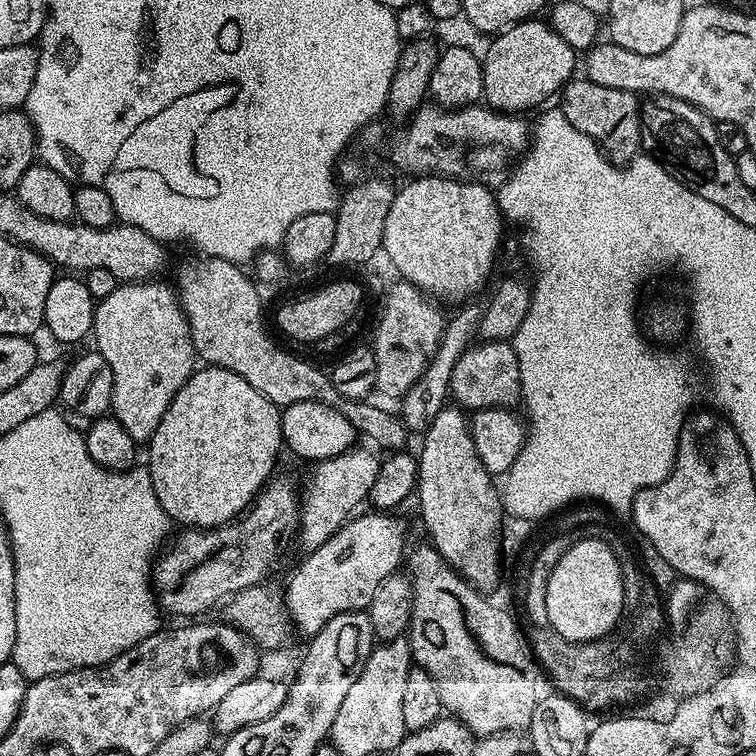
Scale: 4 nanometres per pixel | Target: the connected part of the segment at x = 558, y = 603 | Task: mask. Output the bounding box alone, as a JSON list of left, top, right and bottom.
[546,539,623,641]

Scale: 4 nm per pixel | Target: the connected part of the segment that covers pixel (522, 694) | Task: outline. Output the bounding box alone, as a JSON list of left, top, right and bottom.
[406,542,540,738]

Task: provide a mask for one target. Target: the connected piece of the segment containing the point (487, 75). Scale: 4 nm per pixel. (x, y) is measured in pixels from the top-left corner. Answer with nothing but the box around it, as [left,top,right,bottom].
[482,18,578,114]

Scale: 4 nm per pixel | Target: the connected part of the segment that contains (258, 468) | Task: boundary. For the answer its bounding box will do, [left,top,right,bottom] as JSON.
[146,366,282,528]

